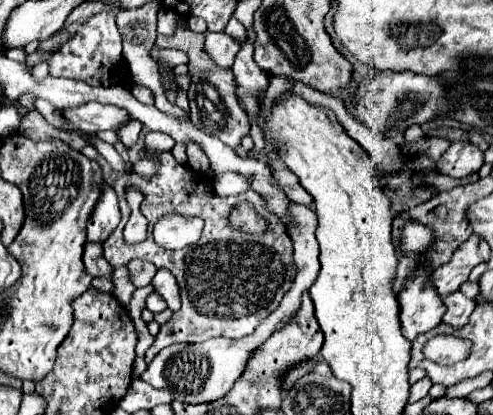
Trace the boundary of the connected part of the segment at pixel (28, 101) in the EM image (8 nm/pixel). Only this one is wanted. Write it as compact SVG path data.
M24 93L24 95L18 97L18 105L20 105L20 107L18 107L18 115L20 115L20 119L24 119L24 115L34 109L34 101L36 101L36 99L38 99L38 97L32 95L32 93Z

